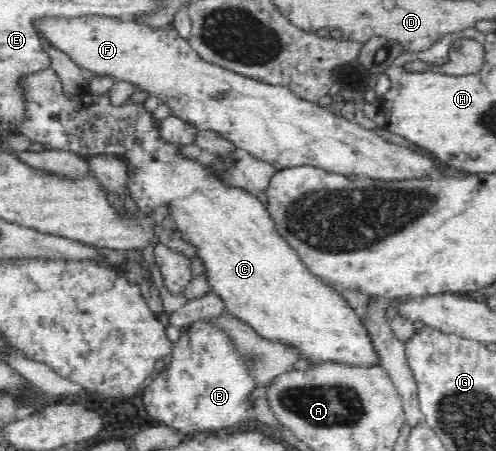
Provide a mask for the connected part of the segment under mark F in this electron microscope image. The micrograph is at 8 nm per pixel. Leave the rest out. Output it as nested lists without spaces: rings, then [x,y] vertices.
[[[91,16],[90,18],[78,18],[78,19],[56,19],[46,18],[36,20],[35,27],[40,34],[40,38],[46,45],[55,46],[62,52],[65,52],[72,60],[73,66],[80,68],[88,75],[97,75],[111,77],[114,81],[127,81],[133,83],[137,90],[145,91],[149,93],[149,96],[157,97],[160,103],[166,103],[172,108],[176,116],[180,116],[192,123],[196,123],[202,129],[212,130],[217,132],[222,138],[234,143],[237,148],[247,150],[250,154],[253,154],[256,158],[269,162],[277,171],[284,168],[292,168],[296,165],[312,165],[318,168],[327,169],[328,172],[338,172],[346,175],[358,175],[358,176],[370,176],[378,178],[380,180],[404,180],[404,176],[420,176],[422,172],[436,171],[440,166],[436,164],[431,156],[424,154],[423,152],[414,151],[413,149],[390,143],[376,132],[368,130],[361,125],[357,124],[355,120],[348,120],[342,116],[338,116],[336,113],[331,112],[328,108],[322,108],[318,103],[314,103],[310,100],[306,100],[303,97],[299,97],[292,89],[282,86],[280,84],[268,84],[266,81],[260,81],[253,79],[251,76],[244,76],[238,72],[234,72],[232,69],[222,68],[218,64],[212,64],[191,47],[191,44],[184,40],[180,34],[173,28],[152,28],[151,25],[138,23],[136,20],[121,21],[118,19],[110,19],[108,17]]]

